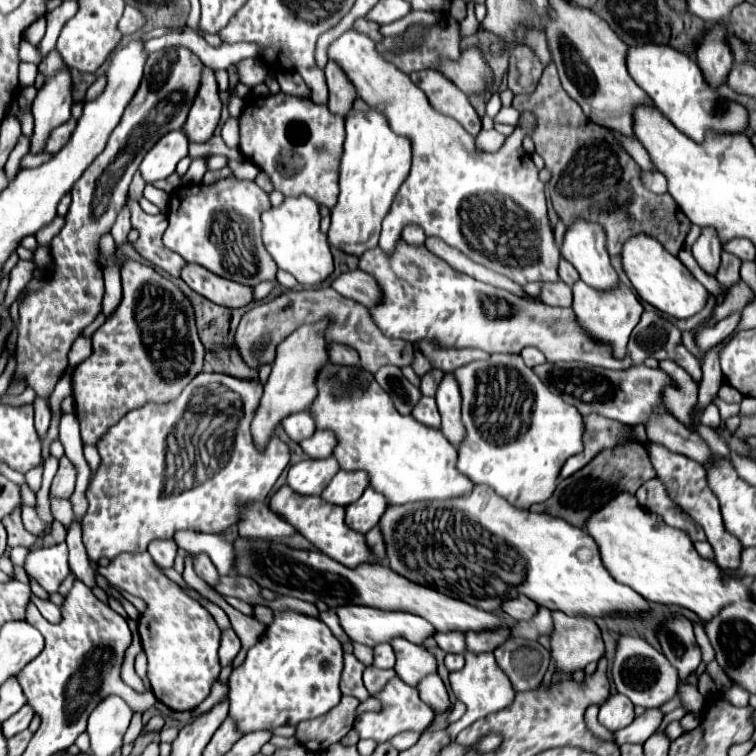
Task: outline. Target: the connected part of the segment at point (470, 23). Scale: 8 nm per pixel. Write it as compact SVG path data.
M470 1L467 4L467 18L465 18L463 22L459 22L459 36L461 36L461 38L467 38L467 36L471 36L471 34L477 32L479 22L475 20L475 14L473 14L474 8L475 3Z

